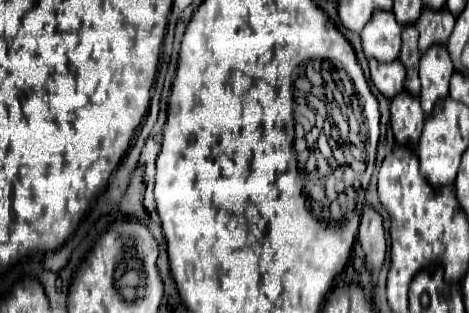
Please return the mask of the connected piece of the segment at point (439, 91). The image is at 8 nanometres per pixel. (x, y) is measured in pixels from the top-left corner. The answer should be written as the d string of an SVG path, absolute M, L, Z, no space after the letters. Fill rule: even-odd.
M431 46L421 56L421 96L419 102L427 116L433 114L437 100L449 96L449 80L453 76L453 62L445 46Z

